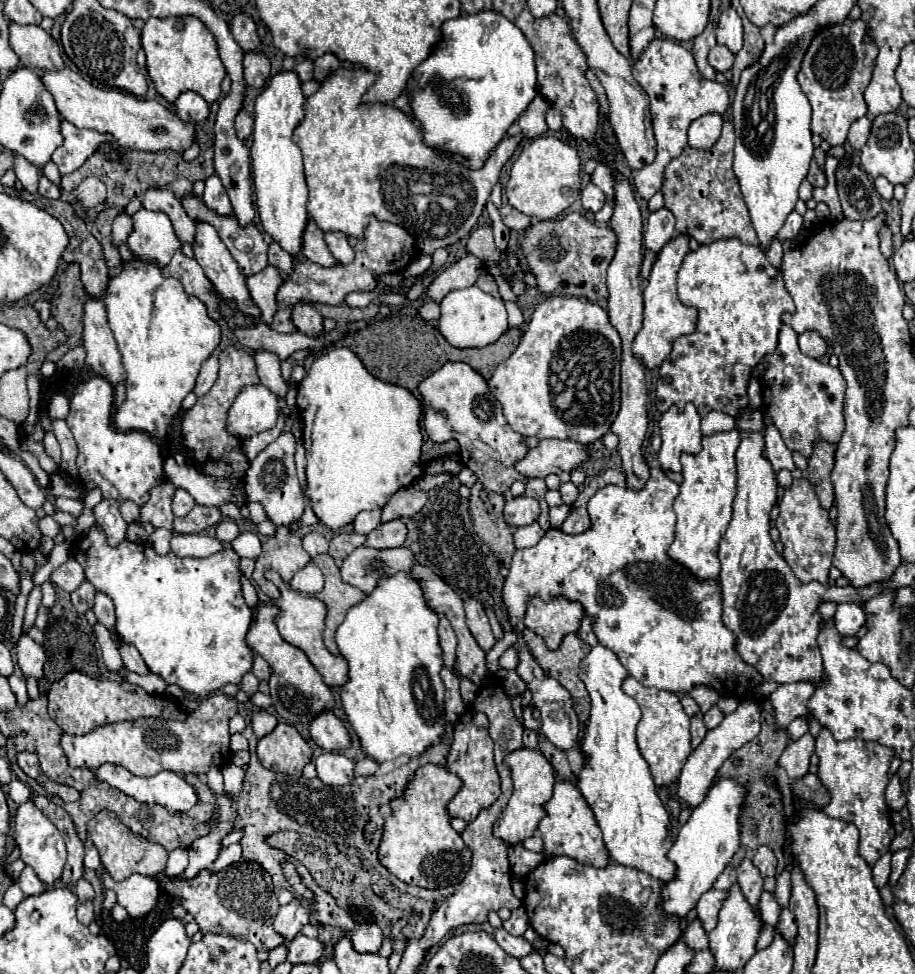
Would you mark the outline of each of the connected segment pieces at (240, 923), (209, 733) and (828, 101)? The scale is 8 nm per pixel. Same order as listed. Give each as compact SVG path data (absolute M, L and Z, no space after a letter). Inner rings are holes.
M240 860L236 864L226 866L218 874L210 870L200 870L198 876L194 876L192 880L186 880L182 876L162 876L158 878L158 884L170 896L178 898L184 910L196 918L202 934L212 932L234 936L238 940L250 940L256 950L272 950L284 942L284 938L272 928L274 916L278 912L278 900L272 890L272 878L256 862Z
M212 694L202 700L200 708L184 722L162 718L140 718L132 722L104 724L84 736L62 736L62 748L72 768L90 768L110 762L128 768L136 776L154 776L162 770L178 774L206 774L210 766L224 766L230 760L230 732L228 722L238 712L234 698Z
M844 20L844 24L824 28L820 32L804 60L802 70L798 74L798 82L802 92L812 104L812 132L822 136L828 144L844 144L846 134L854 120L866 116L868 108L864 102L864 88L872 78L872 68L876 60L876 46L872 42L864 42L866 24L862 20ZM864 48L866 48L866 66L864 66Z

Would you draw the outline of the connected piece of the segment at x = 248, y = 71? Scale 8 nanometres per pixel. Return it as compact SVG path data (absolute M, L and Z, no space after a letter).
M246 52L244 54L244 82L254 88L262 88L270 78L270 62L264 52Z

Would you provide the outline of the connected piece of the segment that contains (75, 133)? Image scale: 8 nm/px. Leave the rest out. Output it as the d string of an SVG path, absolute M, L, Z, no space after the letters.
M62 120L62 136L64 144L56 148L50 158L62 174L70 174L80 168L80 164L84 164L84 160L94 154L102 142L112 140L112 136L100 134L96 130L80 130L66 120Z

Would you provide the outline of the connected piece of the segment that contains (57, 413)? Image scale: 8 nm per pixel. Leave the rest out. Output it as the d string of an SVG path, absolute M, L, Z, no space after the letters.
M54 394L52 400L50 400L50 416L52 418L66 418L68 414L68 398L64 394Z

